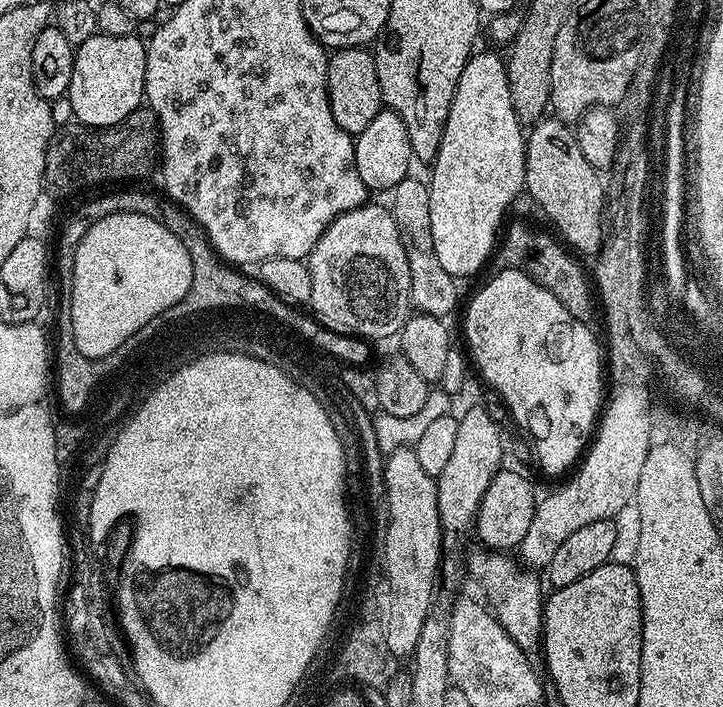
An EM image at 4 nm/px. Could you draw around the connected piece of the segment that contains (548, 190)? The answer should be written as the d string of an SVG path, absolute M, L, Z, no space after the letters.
M541 118L531 128L532 133L527 133L524 146L524 187L527 195L532 195L540 203L541 210L552 219L553 226L557 228L555 231L569 249L575 250L581 257L592 258L599 250L597 240L602 238L596 207L600 202L600 188L596 177L588 170L589 163L582 156L576 133L555 118Z

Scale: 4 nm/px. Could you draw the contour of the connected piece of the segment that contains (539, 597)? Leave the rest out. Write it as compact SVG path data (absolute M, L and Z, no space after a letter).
M488 550L472 552L466 560L466 572L480 583L480 588L492 599L491 611L496 620L508 632L518 647L529 658L536 658L542 652L542 629L544 626L545 593L540 593L540 580L535 571L523 572L511 559L511 555Z

